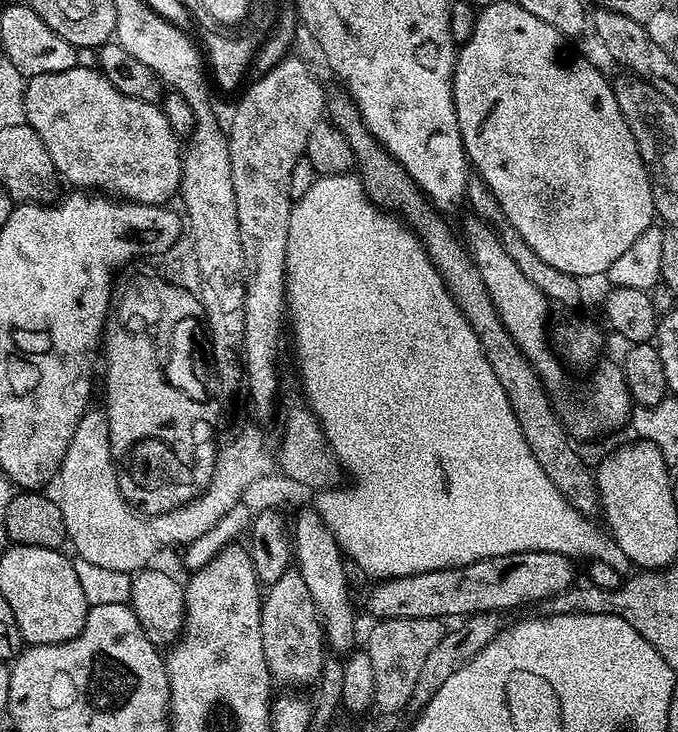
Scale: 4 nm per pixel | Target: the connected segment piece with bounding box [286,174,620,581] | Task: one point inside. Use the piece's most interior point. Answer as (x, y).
(442, 477)

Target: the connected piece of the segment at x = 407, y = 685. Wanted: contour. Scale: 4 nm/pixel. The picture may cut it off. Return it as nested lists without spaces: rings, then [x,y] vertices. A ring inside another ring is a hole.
[[[439,619],[423,620],[381,620],[373,623],[372,633],[368,636],[366,650],[370,654],[370,663],[374,666],[374,704],[384,712],[400,712],[408,708],[410,698],[414,694],[414,686],[418,686],[418,678],[422,675],[422,666],[434,646],[444,637],[445,625]]]

